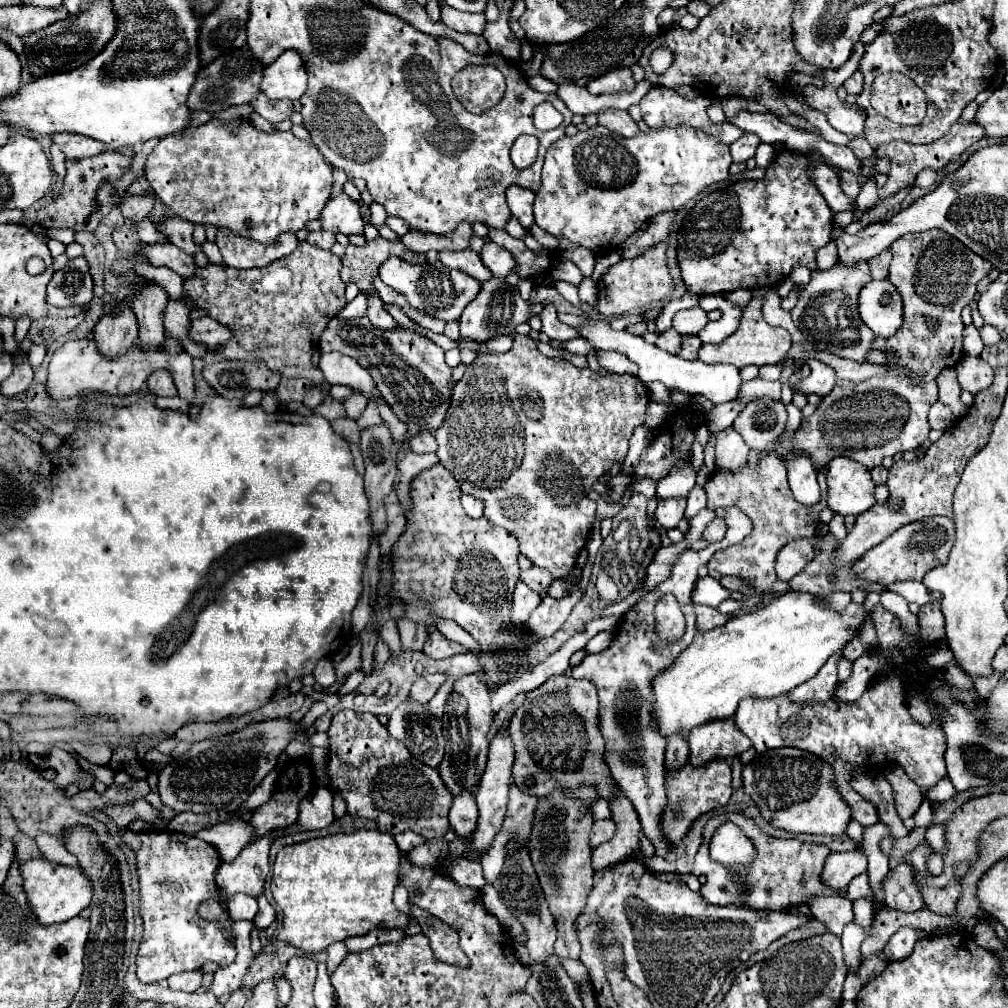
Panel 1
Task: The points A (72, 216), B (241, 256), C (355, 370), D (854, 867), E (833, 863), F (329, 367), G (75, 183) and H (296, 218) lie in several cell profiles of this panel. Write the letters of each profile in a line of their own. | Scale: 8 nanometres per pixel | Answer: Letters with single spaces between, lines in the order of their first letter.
A G
B
C F
D E
H

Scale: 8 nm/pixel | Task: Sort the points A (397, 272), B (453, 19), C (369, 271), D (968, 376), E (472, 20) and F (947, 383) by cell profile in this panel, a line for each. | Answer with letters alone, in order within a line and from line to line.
A
B E
C
D
F

